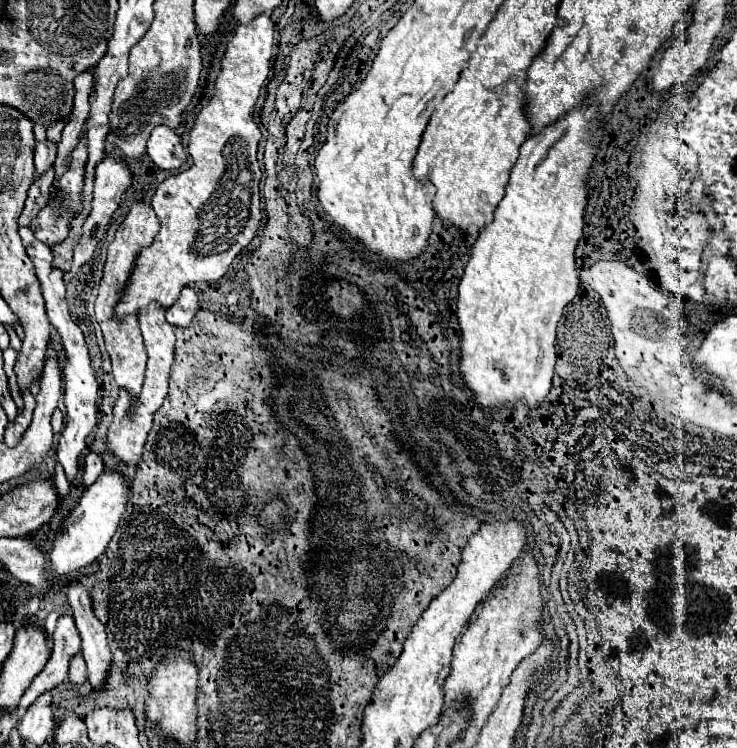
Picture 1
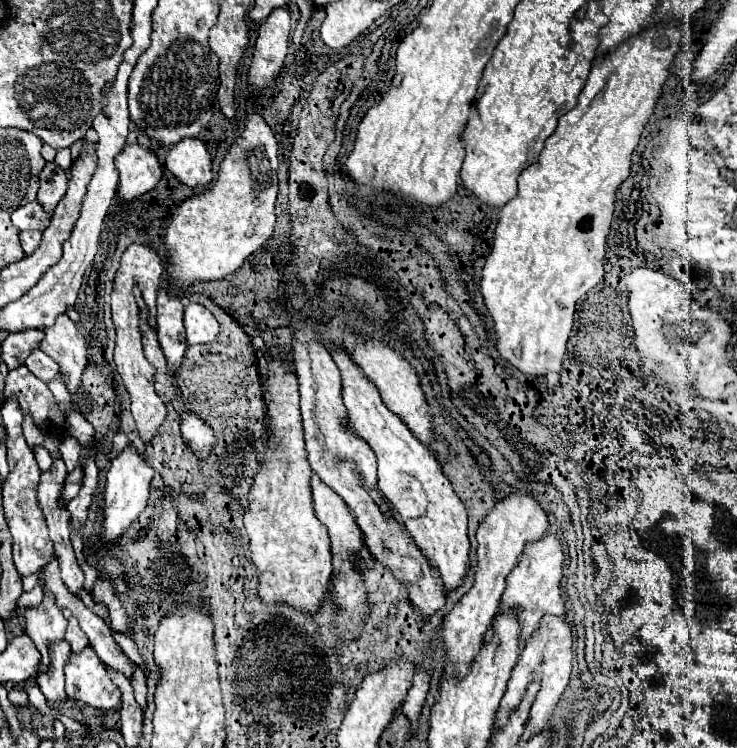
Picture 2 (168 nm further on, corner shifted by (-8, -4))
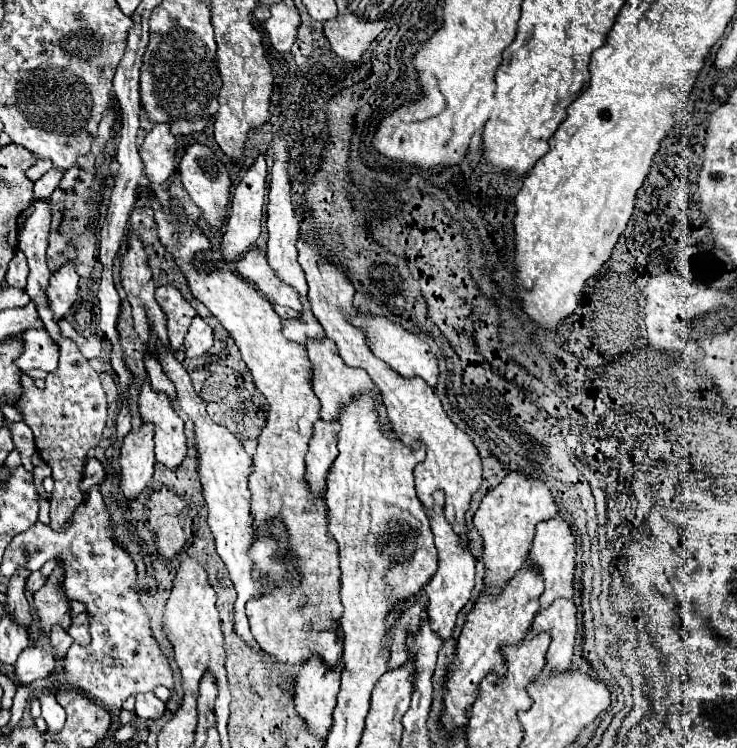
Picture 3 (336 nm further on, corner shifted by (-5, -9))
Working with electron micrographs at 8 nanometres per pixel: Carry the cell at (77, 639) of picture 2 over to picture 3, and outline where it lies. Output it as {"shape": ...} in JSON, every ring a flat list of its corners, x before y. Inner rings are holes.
{"shape":[[87,613,75,615,75,617,73,617,73,623,71,623,71,627,69,627,67,633,73,637,75,643,79,643,79,645,89,645,91,635,89,635,89,617,87,617]]}

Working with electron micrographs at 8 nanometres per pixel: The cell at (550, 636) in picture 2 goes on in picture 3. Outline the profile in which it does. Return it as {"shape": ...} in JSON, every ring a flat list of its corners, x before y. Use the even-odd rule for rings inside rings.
{"shape":[[573,599,553,601,547,609,541,609,533,619,531,633,549,633,551,645,547,653,549,669,569,669,573,657,573,645,577,635,577,607]]}

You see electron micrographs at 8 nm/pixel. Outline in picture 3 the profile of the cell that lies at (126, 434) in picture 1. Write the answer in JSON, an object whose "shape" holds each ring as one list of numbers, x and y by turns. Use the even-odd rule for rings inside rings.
{"shape":[[173,285,157,287,155,299,161,305,161,309,167,313,167,331,169,331,171,347,173,347,173,351,181,351,187,329,189,329,193,317,197,315,197,311,185,301,181,291,175,289]]}

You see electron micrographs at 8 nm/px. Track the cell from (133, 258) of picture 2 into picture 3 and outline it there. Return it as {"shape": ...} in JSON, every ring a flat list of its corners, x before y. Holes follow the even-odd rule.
{"shape":[[149,383,143,385,139,397,139,413,143,421,155,425,155,457,161,465,175,471,187,455,187,439,183,433,183,419,173,409,163,393,155,393]]}

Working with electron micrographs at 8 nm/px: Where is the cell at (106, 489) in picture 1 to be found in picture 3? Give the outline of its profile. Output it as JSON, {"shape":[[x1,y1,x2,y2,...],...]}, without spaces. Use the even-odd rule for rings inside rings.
{"shape":[[143,423,139,429,131,429,121,447,121,493,127,501,135,499,153,477,153,431,151,423]]}

